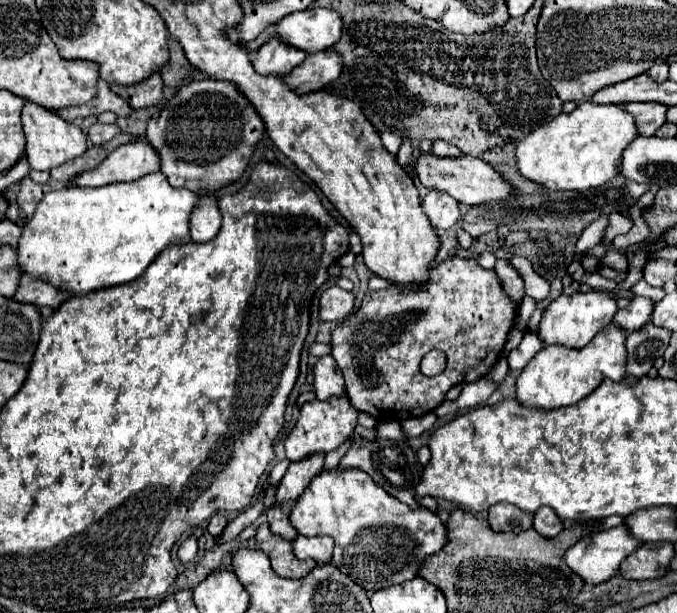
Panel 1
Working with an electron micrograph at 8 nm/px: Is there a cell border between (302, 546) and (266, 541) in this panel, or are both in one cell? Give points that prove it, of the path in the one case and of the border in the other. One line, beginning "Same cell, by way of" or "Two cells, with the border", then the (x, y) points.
Two cells, with the border (292, 542), (293, 553), (295, 554), (295, 557), (297, 559), (314, 559), (318, 564)

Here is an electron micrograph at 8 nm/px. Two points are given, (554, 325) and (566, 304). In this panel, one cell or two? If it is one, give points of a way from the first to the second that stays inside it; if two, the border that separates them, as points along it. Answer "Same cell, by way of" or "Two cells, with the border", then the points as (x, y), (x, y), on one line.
Same cell, by way of (566, 321)

